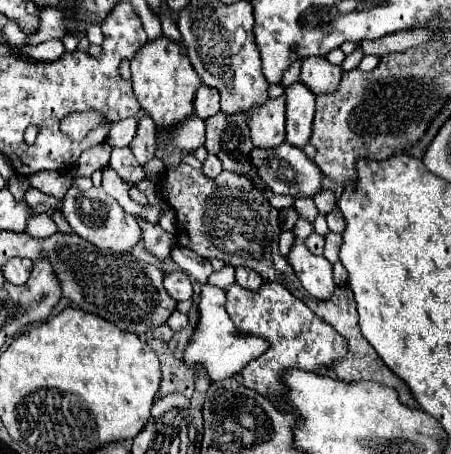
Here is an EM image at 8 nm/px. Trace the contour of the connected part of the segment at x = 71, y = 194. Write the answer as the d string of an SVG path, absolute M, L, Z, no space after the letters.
M71 187L63 197L63 217L71 225L71 229L93 243L95 247L117 251L117 253L131 253L131 249L141 241L141 227L137 219L123 211L123 207L111 199L103 187L91 187L89 191L81 191L79 187Z

